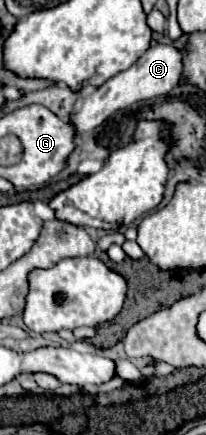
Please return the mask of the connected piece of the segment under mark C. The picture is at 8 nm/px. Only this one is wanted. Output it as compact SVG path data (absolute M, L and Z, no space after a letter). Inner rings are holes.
M156 44L148 48L128 70L112 76L102 86L92 88L82 94L80 108L68 116L68 122L72 122L76 130L76 140L80 140L92 128L100 126L112 112L128 108L138 100L148 100L154 96L168 94L178 84L180 74L182 74L182 54L178 48L174 48L172 44Z

